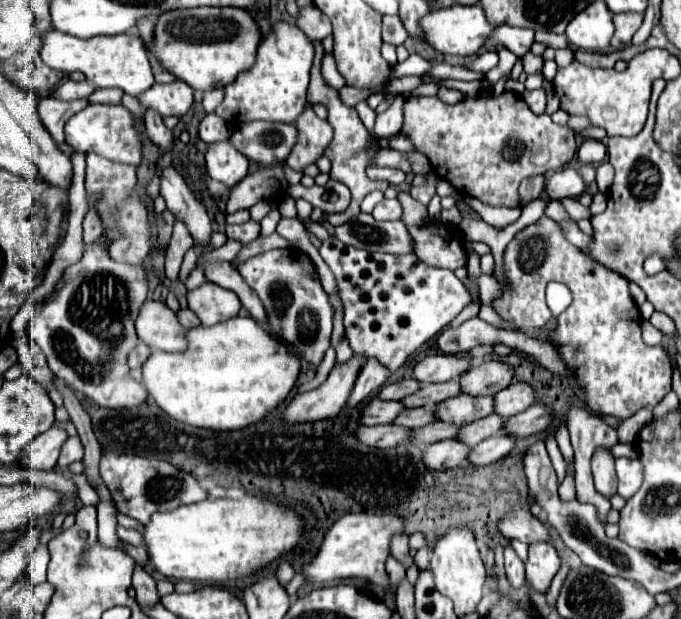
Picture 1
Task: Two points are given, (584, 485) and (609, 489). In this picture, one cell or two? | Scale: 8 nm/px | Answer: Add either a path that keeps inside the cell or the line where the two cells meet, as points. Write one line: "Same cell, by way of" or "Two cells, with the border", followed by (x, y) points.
Two cells, with the border (610, 449), (603, 448), (601, 450), (597, 450), (591, 462), (593, 482), (596, 491), (604, 495), (606, 499), (610, 500)

